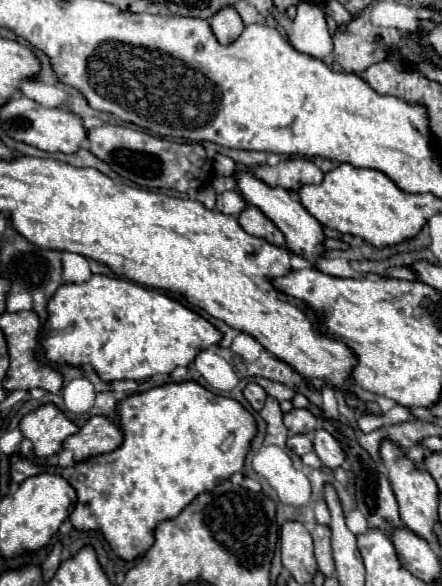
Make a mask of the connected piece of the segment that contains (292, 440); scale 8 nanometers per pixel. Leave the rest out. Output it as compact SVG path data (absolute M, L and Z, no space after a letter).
M292 435L292 437L288 437L288 447L296 455L304 455L304 453L308 453L308 451L314 449L314 445L312 445L312 441L310 441L308 435Z

